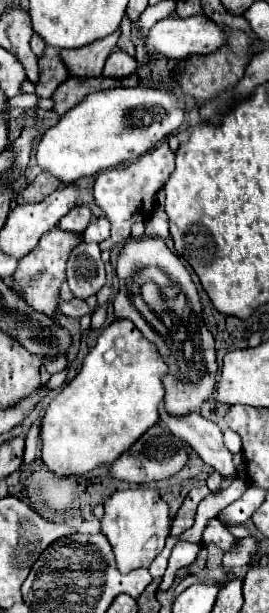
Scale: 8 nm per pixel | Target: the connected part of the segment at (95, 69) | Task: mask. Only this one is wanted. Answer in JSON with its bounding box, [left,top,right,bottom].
[59,31,119,77]

